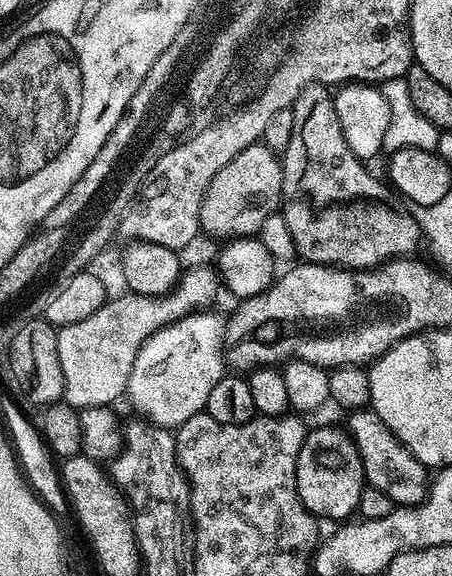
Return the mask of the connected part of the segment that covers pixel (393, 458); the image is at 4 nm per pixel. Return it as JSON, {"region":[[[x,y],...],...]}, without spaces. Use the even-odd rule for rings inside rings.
{"region":[[[372,409],[349,412],[348,430],[358,447],[367,484],[388,493],[395,505],[413,507],[426,498],[432,482],[428,468],[407,449]],[[427,475],[427,476],[426,476]]]}

